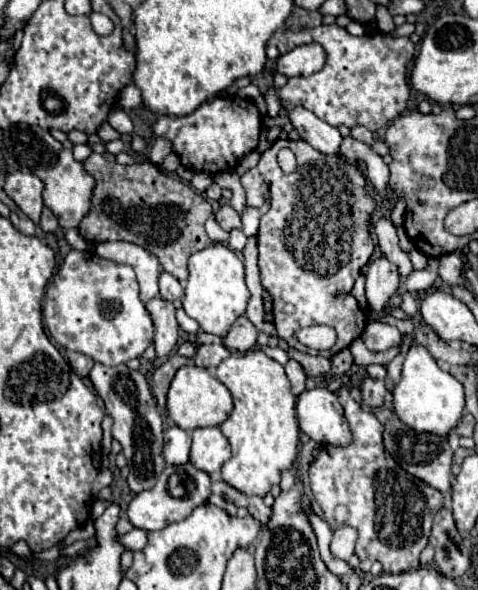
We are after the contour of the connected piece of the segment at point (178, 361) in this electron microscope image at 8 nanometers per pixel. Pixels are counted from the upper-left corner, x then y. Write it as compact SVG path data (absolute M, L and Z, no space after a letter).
M174 354L160 368L156 368L156 372L152 374L152 392L154 392L154 398L156 398L160 408L166 406L166 392L170 388L170 382L172 382L176 370L180 366L186 366L186 364L188 364L188 358Z

